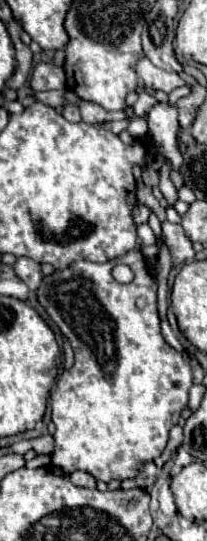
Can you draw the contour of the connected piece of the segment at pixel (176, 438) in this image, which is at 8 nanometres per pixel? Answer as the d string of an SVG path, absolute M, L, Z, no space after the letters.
M175 425L169 432L169 440L163 454L154 460L158 467L162 467L171 457L173 452L178 449L183 440L183 429L180 425Z

